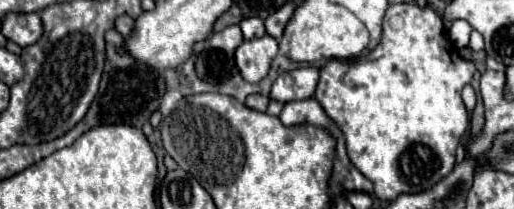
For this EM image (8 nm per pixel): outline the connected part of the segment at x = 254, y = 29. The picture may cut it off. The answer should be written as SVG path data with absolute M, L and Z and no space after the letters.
M257 17L243 19L243 21L239 23L239 27L241 27L245 39L253 39L253 37L261 37L261 35L265 35L265 25L263 25L263 21L257 19Z

